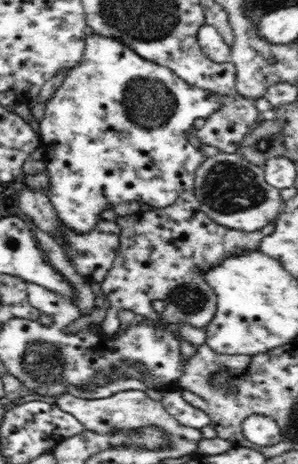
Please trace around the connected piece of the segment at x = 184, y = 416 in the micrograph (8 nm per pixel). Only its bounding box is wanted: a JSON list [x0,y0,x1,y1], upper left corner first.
[160,389,211,430]

